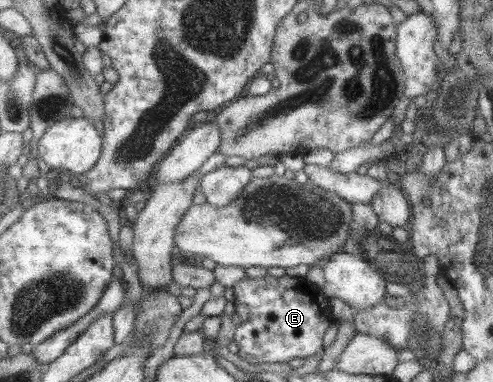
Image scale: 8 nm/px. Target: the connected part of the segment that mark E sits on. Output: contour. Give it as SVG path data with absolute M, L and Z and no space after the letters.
M268 274L253 279L245 277L233 285L232 291L234 313L241 320L236 325L232 339L238 346L236 354L247 363L283 363L283 361L286 362L295 357L304 359L309 355L319 353L326 329L335 323L326 294L305 277L289 277L286 274L278 278Z

